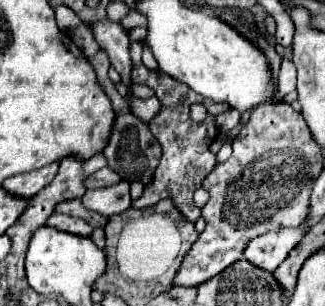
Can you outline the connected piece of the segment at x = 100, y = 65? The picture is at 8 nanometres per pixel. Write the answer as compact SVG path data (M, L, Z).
M99 51L95 57L91 57L91 65L97 73L97 79L99 83L103 85L105 93L109 95L115 111L119 113L117 115L117 121L115 121L115 129L113 129L113 135L109 139L109 145L105 147L103 155L109 163L109 167L123 179L123 181L141 181L143 185L149 185L153 181L153 175L155 175L155 169L159 165L159 159L161 159L161 145L157 143L155 135L151 133L149 125L141 119L137 119L135 115L129 113L127 109L127 99L121 97L115 89L115 85L111 83L111 79L107 77L107 69L109 69L109 57L105 57L105 51Z

